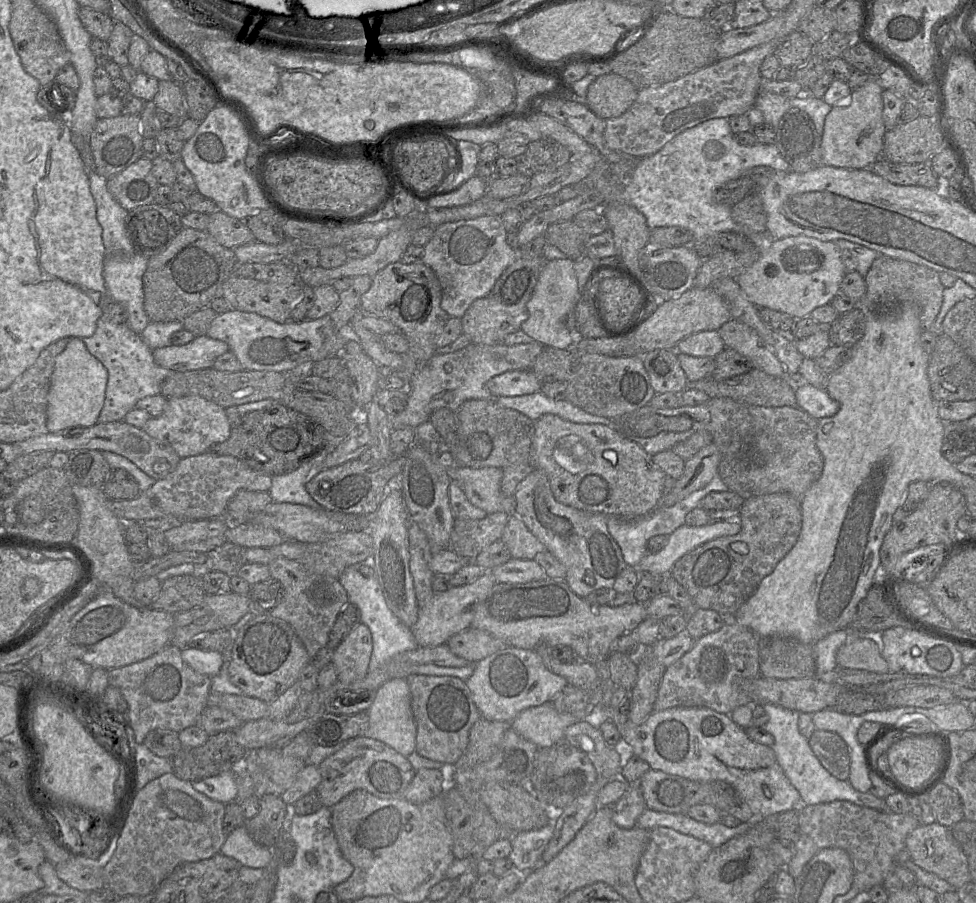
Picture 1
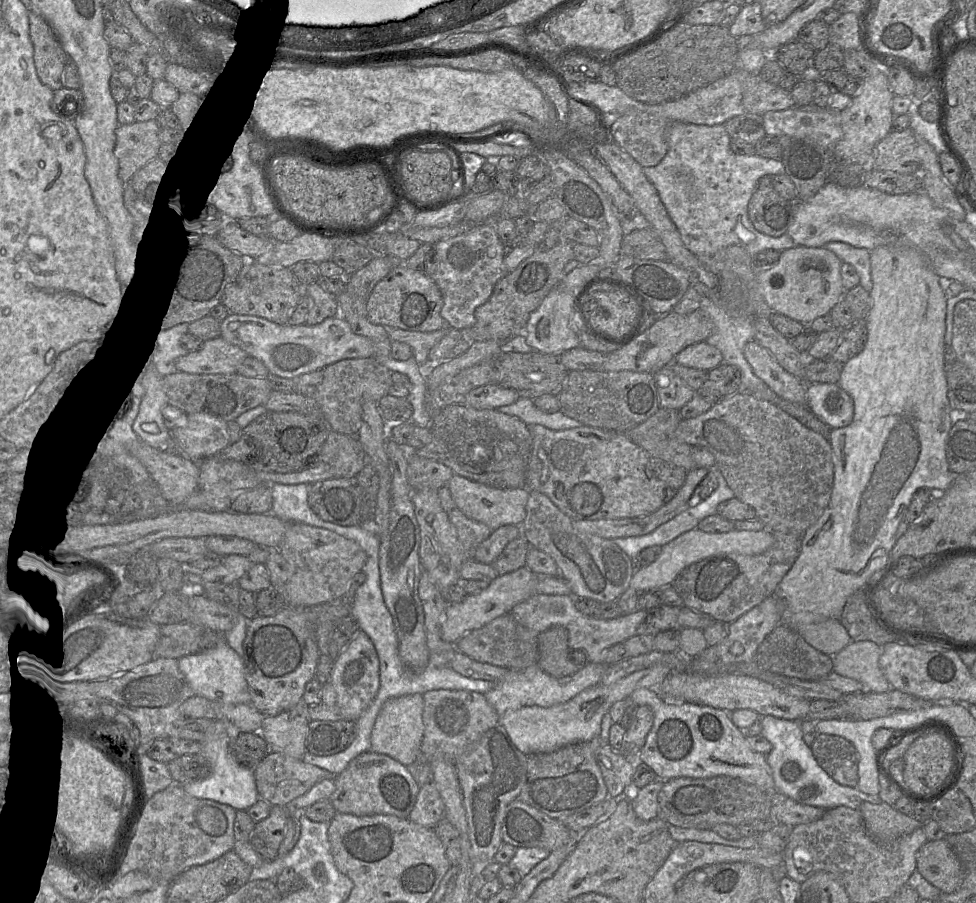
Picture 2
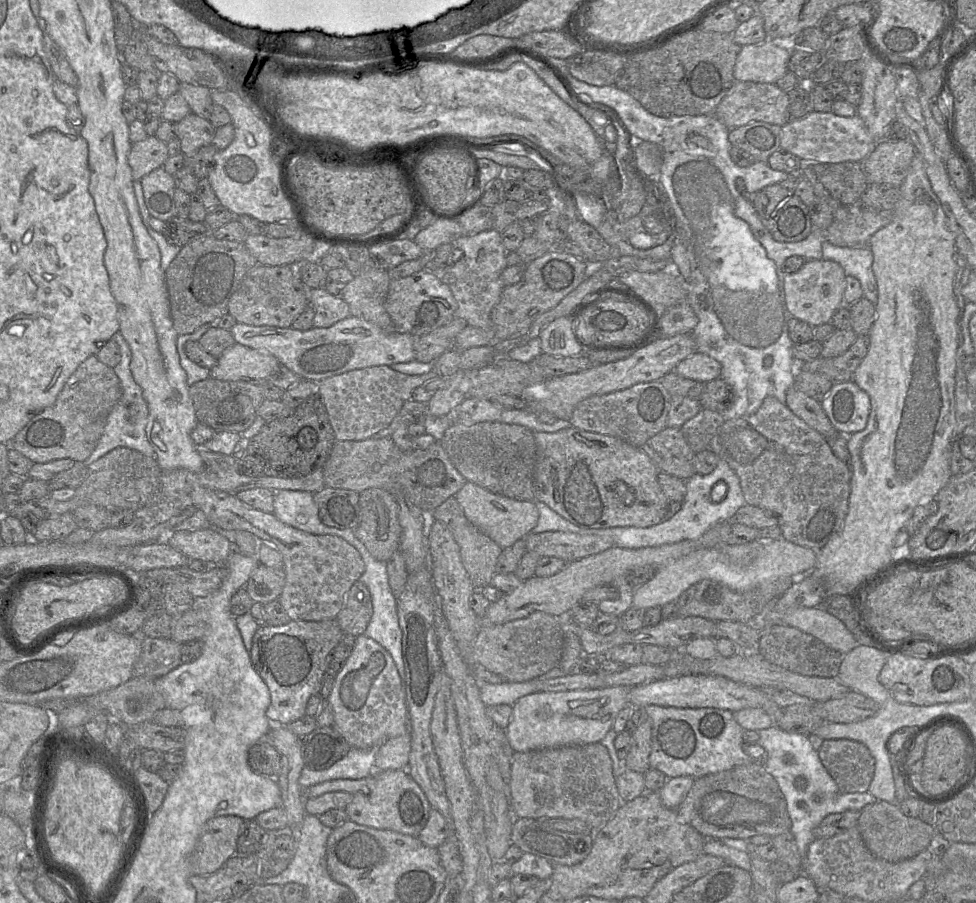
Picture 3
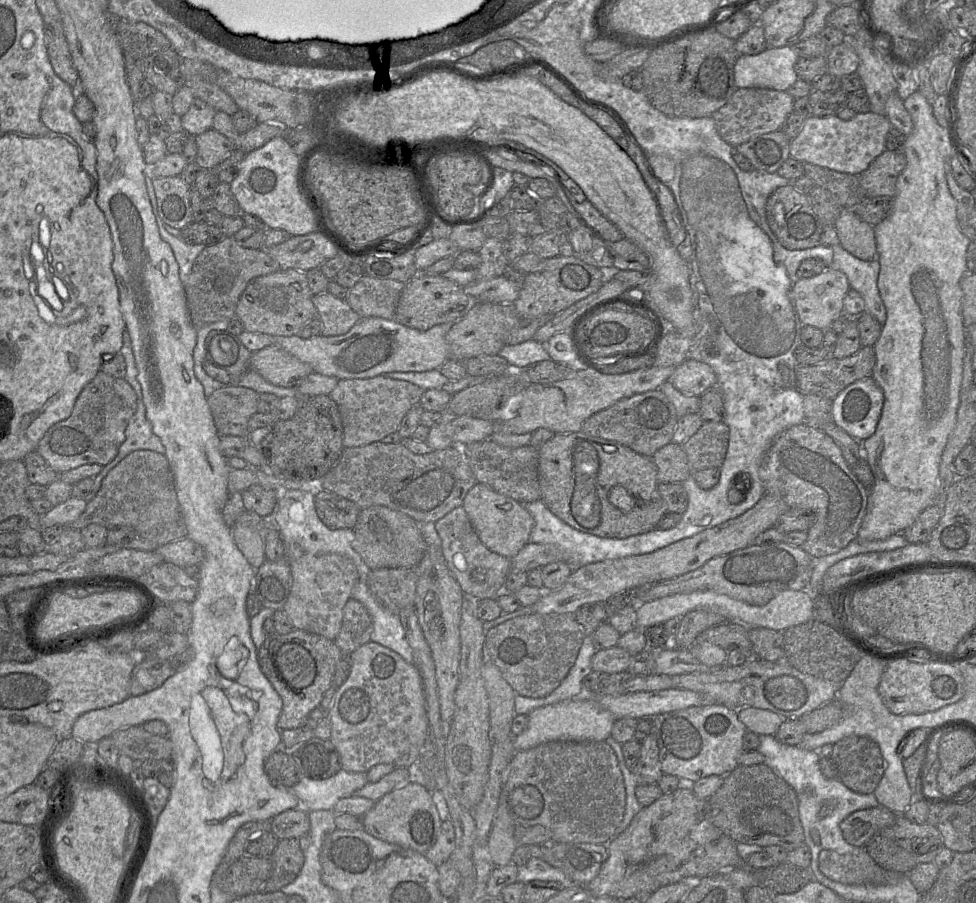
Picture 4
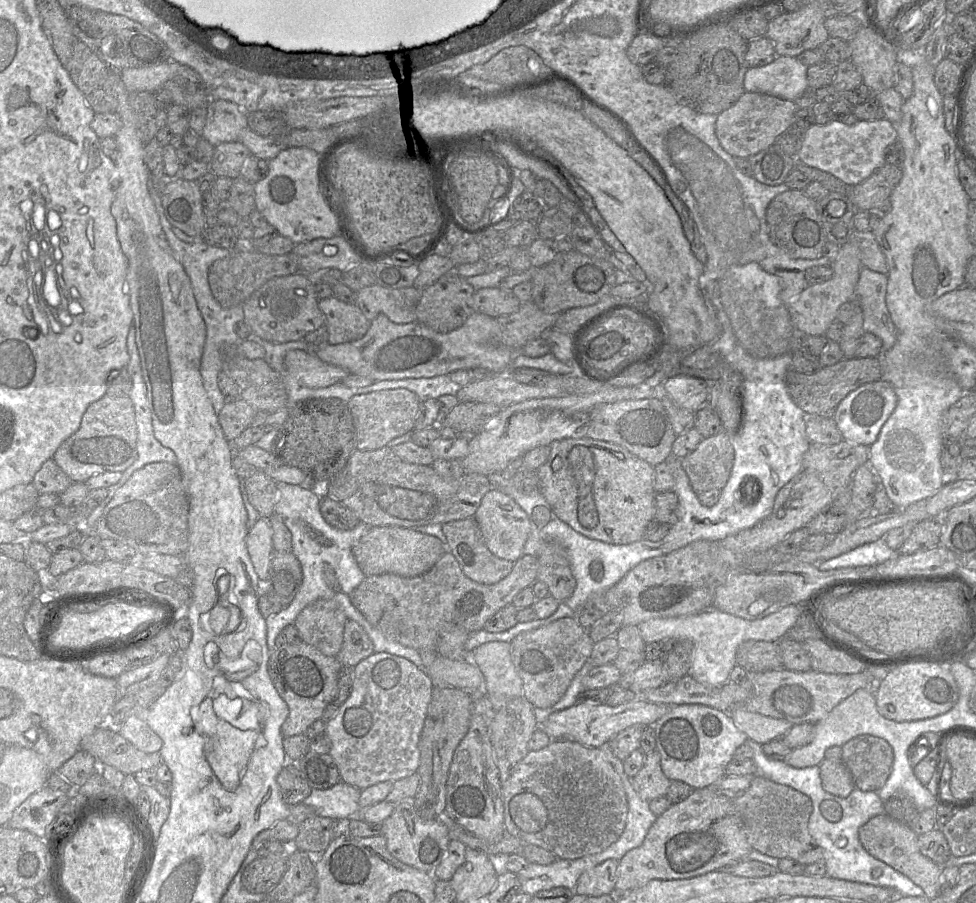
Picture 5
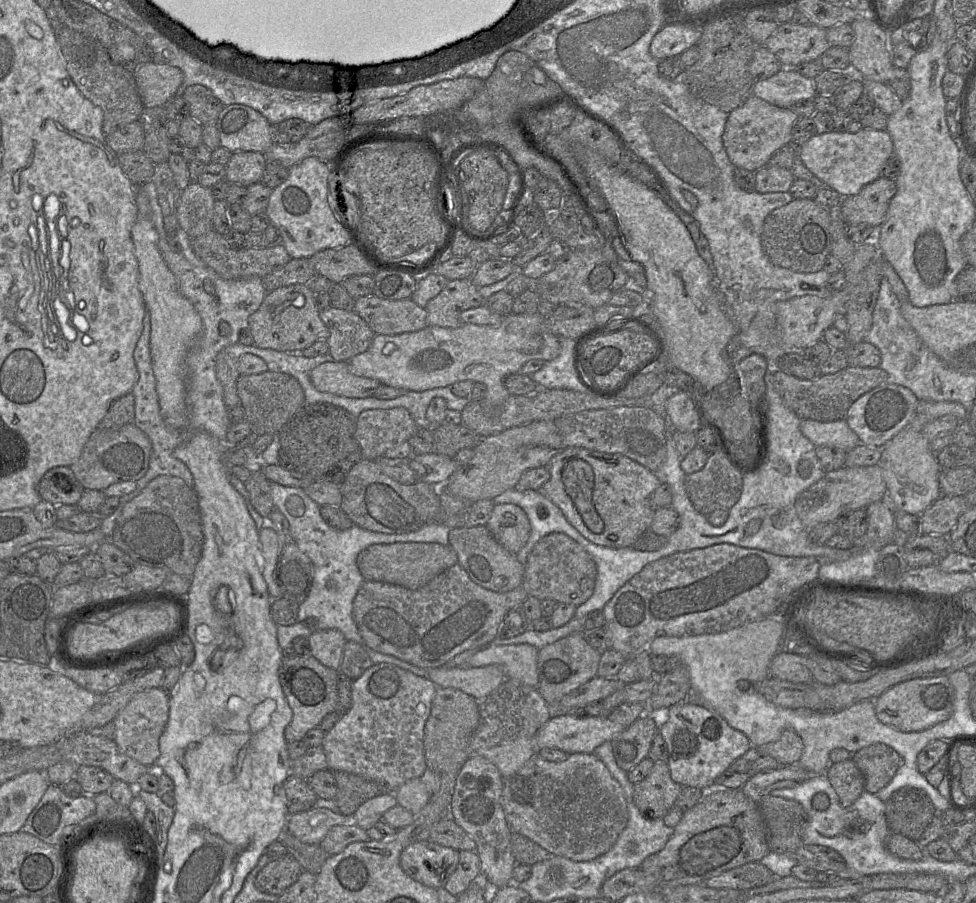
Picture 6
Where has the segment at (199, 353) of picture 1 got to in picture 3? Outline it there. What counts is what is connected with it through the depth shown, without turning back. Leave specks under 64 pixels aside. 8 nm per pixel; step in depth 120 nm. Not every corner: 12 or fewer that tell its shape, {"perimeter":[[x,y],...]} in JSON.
{"perimeter":[[235,343],[210,378],[267,383],[283,366],[274,356]]}

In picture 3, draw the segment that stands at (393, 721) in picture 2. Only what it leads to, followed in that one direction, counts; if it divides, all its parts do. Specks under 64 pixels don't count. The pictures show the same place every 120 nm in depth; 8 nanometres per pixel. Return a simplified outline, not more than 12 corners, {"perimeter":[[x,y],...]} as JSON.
{"perimeter":[[410,733],[378,746],[376,771],[404,770]]}

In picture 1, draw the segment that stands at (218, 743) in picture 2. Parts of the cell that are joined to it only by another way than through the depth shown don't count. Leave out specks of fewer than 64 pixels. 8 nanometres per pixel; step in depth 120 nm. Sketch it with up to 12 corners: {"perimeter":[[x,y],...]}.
{"perimeter":[[226,771],[192,782],[212,800],[235,802],[236,772]]}

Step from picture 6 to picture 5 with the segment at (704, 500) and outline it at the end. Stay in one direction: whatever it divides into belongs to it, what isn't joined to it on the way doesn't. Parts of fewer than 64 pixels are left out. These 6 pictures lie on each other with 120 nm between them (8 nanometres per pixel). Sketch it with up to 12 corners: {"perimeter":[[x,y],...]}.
{"perimeter":[[730,433],[680,461],[697,496],[721,492],[734,463]]}

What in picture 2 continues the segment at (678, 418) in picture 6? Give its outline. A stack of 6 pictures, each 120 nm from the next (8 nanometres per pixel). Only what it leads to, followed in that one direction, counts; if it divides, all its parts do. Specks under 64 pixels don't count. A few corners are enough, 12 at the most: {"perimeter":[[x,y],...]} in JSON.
{"perimeter":[[701,341],[674,362],[708,372],[723,362],[715,346]]}

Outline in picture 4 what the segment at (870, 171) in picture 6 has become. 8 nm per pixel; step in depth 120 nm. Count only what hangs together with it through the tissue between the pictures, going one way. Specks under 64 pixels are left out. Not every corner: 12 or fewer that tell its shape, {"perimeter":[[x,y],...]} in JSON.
{"perimeter":[[885,115],[807,118],[790,157],[860,175],[886,150]]}

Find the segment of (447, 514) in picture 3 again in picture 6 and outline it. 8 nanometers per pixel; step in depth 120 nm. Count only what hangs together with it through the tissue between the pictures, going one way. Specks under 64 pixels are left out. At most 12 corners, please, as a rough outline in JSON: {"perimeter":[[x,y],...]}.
{"perimeter":[[485,526],[451,528],[458,564],[479,586],[508,592],[524,566]]}

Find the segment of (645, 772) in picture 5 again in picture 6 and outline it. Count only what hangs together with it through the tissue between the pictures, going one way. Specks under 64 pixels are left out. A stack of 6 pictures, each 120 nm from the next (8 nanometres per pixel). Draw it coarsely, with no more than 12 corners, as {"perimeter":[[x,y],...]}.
{"perimeter":[[656,761],[633,785],[633,802],[647,819],[663,819],[681,785],[667,762]]}

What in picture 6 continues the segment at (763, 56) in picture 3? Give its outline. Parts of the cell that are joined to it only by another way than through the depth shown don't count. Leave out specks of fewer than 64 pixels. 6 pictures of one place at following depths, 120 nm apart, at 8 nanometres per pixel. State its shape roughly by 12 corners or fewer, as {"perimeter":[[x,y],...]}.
{"perimeter":[[786,67],[755,81],[752,95],[784,108],[817,94],[814,79]]}

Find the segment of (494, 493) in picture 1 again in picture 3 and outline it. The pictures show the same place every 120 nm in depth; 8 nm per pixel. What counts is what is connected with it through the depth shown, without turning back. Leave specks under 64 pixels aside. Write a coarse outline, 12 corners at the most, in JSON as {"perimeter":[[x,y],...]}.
{"perimeter":[[466,482],[455,494],[467,520],[502,549],[532,533],[535,501]]}

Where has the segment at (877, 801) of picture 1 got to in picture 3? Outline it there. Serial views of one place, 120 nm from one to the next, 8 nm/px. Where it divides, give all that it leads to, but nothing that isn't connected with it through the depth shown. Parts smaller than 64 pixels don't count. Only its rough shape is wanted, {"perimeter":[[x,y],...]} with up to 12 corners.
{"perimeter":[[758,732],[806,873],[814,829],[878,799],[842,792],[808,736]]}

